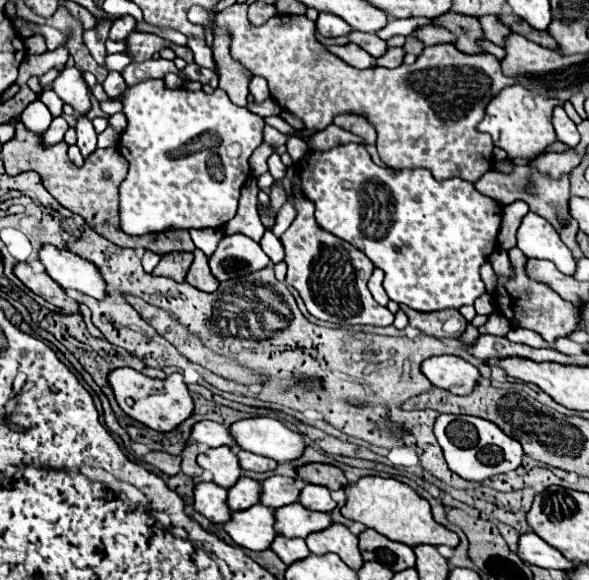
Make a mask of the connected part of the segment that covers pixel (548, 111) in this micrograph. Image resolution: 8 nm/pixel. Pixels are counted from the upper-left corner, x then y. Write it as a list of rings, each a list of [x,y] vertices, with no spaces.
[[[516,83],[512,87],[502,89],[490,101],[484,119],[478,123],[478,131],[488,133],[494,145],[504,149],[510,157],[536,157],[556,141],[556,133],[551,123],[552,111],[556,105],[560,105],[558,99],[530,93],[526,87]]]

